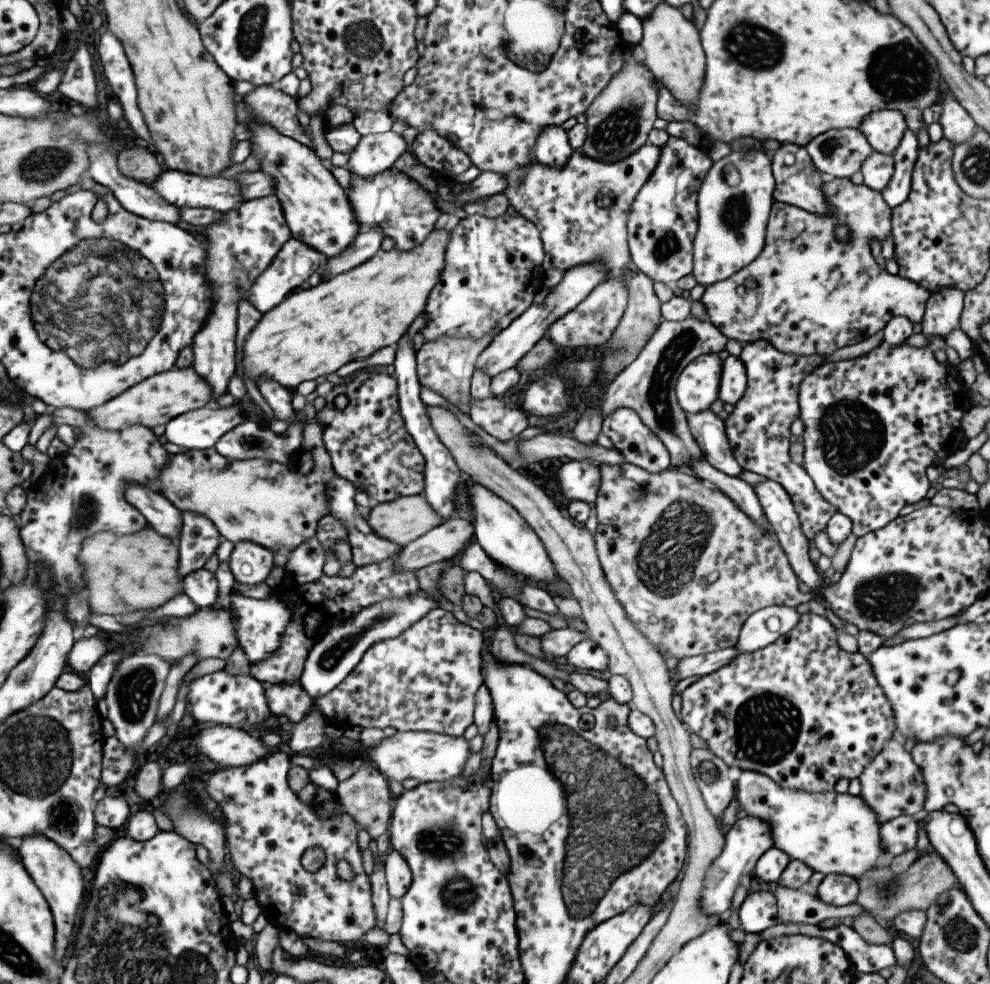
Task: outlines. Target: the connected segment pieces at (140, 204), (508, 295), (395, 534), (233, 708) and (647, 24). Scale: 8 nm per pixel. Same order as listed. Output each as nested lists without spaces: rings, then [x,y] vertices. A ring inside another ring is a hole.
[[[102,145],[89,147],[91,165],[88,168],[88,176],[92,177],[97,183],[109,188],[111,193],[115,195],[116,200],[118,200],[118,202],[128,210],[128,212],[139,217],[148,218],[151,221],[162,221],[170,224],[178,222],[180,220],[179,208],[166,202],[166,200],[164,200],[162,196],[152,188],[152,186],[123,175],[120,170],[117,169],[116,154],[117,152],[114,152],[114,150],[110,151]]]
[[[506,213],[496,218],[481,214],[468,214],[464,219],[453,220],[451,237],[446,247],[445,267],[439,274],[436,286],[430,292],[424,307],[425,325],[421,328],[426,342],[441,337],[461,339],[472,337],[480,340],[486,335],[493,337],[512,324],[533,302],[533,296],[543,288],[543,258],[545,255],[540,231],[529,219]]]
[[[424,494],[398,497],[396,500],[385,503],[372,503],[372,506],[365,511],[365,516],[378,536],[387,538],[402,547],[446,522],[433,510],[430,503],[427,503]]]
[[[222,670],[192,682],[187,700],[192,704],[192,716],[198,726],[226,725],[240,728],[253,737],[261,737],[262,722],[271,713],[265,689],[266,686],[252,675],[231,676]]]
[[[662,2],[660,3],[652,12],[648,18],[645,18],[642,21],[643,24],[643,37],[639,42],[640,46],[644,48],[644,54],[646,54],[646,58],[644,58],[643,63],[652,71],[652,74],[655,76],[655,80],[658,83],[661,83],[662,86],[665,86],[673,95],[676,100],[679,100],[682,104],[685,105],[696,105],[699,101],[699,94],[701,92],[701,88],[705,79],[705,70],[706,70],[706,55],[704,49],[701,45],[701,38],[699,35],[699,30],[696,29],[692,20],[686,19],[680,9],[675,9],[670,5]]]

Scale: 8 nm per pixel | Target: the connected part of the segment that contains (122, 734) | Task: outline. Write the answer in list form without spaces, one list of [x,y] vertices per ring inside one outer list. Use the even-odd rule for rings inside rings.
[[[142,651],[124,655],[109,680],[105,699],[107,718],[114,725],[116,738],[128,749],[134,750],[143,743],[148,729],[155,723],[159,698],[165,687],[170,665],[158,655],[147,655]]]

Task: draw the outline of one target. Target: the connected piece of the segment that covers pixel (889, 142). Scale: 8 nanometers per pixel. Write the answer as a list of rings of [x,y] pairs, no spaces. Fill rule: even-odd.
[[[882,109],[865,116],[858,129],[874,151],[893,156],[908,128],[905,115],[900,111]]]

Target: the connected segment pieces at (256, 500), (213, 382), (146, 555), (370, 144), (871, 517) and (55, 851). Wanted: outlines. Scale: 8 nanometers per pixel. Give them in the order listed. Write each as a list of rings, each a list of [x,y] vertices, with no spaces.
[[[318,421],[306,422],[303,426],[301,450],[308,450],[313,458],[313,469],[310,474],[303,475],[298,470],[288,469],[278,461],[267,459],[228,460],[216,452],[214,447],[206,451],[187,450],[172,455],[170,462],[162,469],[159,476],[159,490],[181,512],[194,511],[206,515],[219,530],[222,539],[233,543],[250,541],[273,553],[296,550],[303,542],[316,538],[319,520],[329,514],[329,500],[326,496],[327,484],[337,476],[333,469],[331,454],[323,441],[321,424]]]
[[[274,194],[257,199],[240,201],[228,212],[221,213],[220,220],[205,228],[207,240],[202,244],[206,251],[205,274],[213,291],[213,310],[205,320],[203,327],[193,338],[193,367],[212,387],[213,404],[220,395],[227,392],[230,377],[238,373],[237,354],[237,320],[238,303],[248,300],[249,292],[254,281],[272,264],[275,256],[282,250],[285,242],[290,240],[291,230],[286,222],[282,205]]]
[[[150,525],[132,536],[114,536],[100,532],[88,538],[80,552],[86,568],[88,604],[92,614],[128,614],[136,610],[154,610],[183,592],[183,578],[179,575],[179,544],[160,536]]]
[[[394,131],[361,135],[356,148],[350,153],[346,168],[352,175],[368,178],[394,168],[394,162],[406,150],[406,139]]]
[[[882,341],[870,352],[860,355],[854,359],[841,360],[837,362],[822,363],[814,371],[809,372],[799,386],[799,418],[804,423],[802,466],[814,481],[818,492],[830,504],[833,504],[838,512],[844,514],[852,521],[852,533],[859,539],[865,534],[884,528],[898,515],[909,510],[913,504],[920,502],[930,490],[930,481],[926,477],[926,468],[932,465],[943,464],[948,456],[962,449],[968,438],[962,430],[962,417],[967,411],[970,403],[967,394],[958,394],[948,385],[948,371],[946,365],[938,362],[930,345],[923,348],[915,348],[909,345],[895,346]]]
[[[28,835],[23,838],[18,849],[21,862],[42,891],[48,901],[55,924],[54,958],[60,961],[64,956],[64,950],[68,948],[74,920],[78,914],[78,906],[84,894],[84,880],[82,879],[81,866],[66,852],[65,848],[59,847],[56,841],[50,840],[44,835]]]

